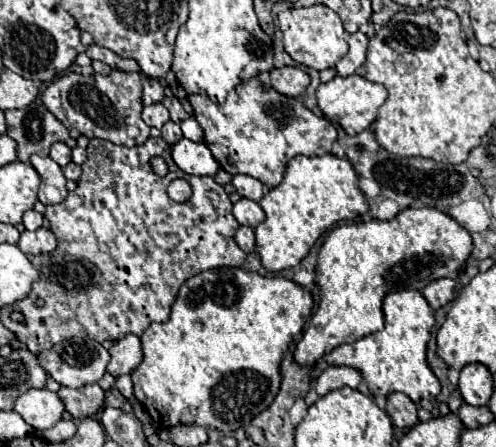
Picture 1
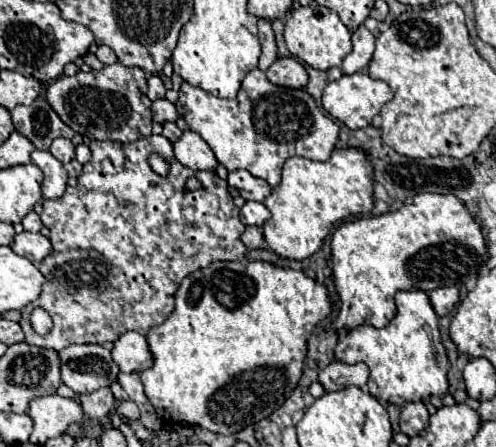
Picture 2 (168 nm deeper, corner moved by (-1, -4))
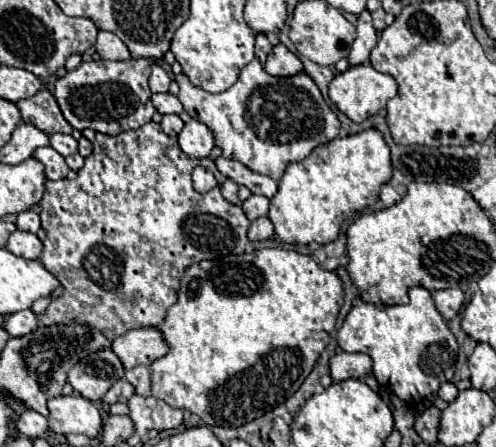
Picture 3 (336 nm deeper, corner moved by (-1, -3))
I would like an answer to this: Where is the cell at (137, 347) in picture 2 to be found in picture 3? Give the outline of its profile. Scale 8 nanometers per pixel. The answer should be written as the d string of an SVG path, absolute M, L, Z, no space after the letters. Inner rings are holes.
M158 327L130 329L112 343L112 351L120 357L126 369L134 369L136 365L152 365L152 361L164 357L168 349L170 347Z

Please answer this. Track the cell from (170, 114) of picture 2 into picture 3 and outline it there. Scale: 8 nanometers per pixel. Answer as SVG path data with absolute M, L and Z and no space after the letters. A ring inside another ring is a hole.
M154 93L154 95L152 95L152 103L154 103L154 107L156 107L162 115L166 115L166 113L176 113L176 115L180 115L180 113L182 113L182 103L178 101L178 97L174 97L174 95L170 95L170 93Z

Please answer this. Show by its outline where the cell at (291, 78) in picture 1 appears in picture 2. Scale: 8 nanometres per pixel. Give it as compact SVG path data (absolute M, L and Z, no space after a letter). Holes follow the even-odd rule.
M280 58L280 60L276 60L266 70L266 76L268 76L268 80L272 84L284 86L284 88L306 88L306 84L308 84L308 72L294 58Z

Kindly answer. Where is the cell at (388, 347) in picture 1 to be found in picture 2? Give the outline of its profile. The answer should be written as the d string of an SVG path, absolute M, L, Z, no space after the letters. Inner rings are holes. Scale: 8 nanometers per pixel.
M422 290L398 292L398 312L384 328L360 326L340 336L334 348L336 360L344 364L364 362L370 368L368 390L384 406L402 406L406 402L424 400L430 396L444 398L448 392L448 358L440 342L438 316Z

